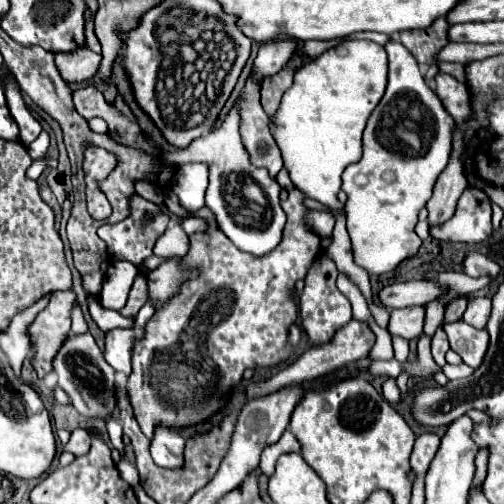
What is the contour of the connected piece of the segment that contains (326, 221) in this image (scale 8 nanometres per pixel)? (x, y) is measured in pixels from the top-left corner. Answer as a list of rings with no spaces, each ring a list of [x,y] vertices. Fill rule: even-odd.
[[[311,210],[307,214],[307,224],[311,228],[311,232],[315,232],[317,236],[331,236],[333,232],[333,226],[335,226],[335,218],[327,212],[317,212],[317,210]]]

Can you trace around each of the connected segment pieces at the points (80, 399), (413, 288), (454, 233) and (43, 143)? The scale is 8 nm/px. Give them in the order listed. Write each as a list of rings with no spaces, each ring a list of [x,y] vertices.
[[[91,332],[69,334],[53,360],[53,370],[59,378],[57,380],[59,386],[67,392],[71,404],[77,408],[79,414],[87,418],[107,418],[109,414],[113,414],[115,408],[113,368],[105,362],[103,352],[99,350]]]
[[[409,280],[389,284],[379,292],[379,300],[385,308],[405,308],[405,306],[425,306],[431,300],[437,300],[443,294],[443,288],[437,282],[427,280]]]
[[[467,188],[457,202],[455,214],[441,226],[431,226],[429,234],[441,242],[477,244],[491,236],[491,200],[479,188]]]
[[[43,132],[33,144],[29,144],[27,146],[27,152],[29,152],[29,156],[35,160],[39,160],[39,158],[43,158],[43,154],[47,154],[47,148],[49,148],[49,134],[47,132]]]

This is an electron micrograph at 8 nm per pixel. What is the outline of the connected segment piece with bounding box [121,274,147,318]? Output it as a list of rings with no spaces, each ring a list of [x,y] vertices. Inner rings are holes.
[[[137,274],[135,284],[133,284],[133,290],[129,292],[127,306],[121,310],[121,314],[133,318],[141,310],[141,306],[145,302],[147,302],[147,278],[145,278],[145,274]]]

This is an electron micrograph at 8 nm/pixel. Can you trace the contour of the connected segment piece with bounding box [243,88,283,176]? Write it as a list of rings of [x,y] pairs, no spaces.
[[[247,88],[247,98],[243,102],[243,140],[255,164],[265,166],[271,176],[283,168],[283,158],[277,142],[269,130],[269,118],[259,104],[259,88]]]

